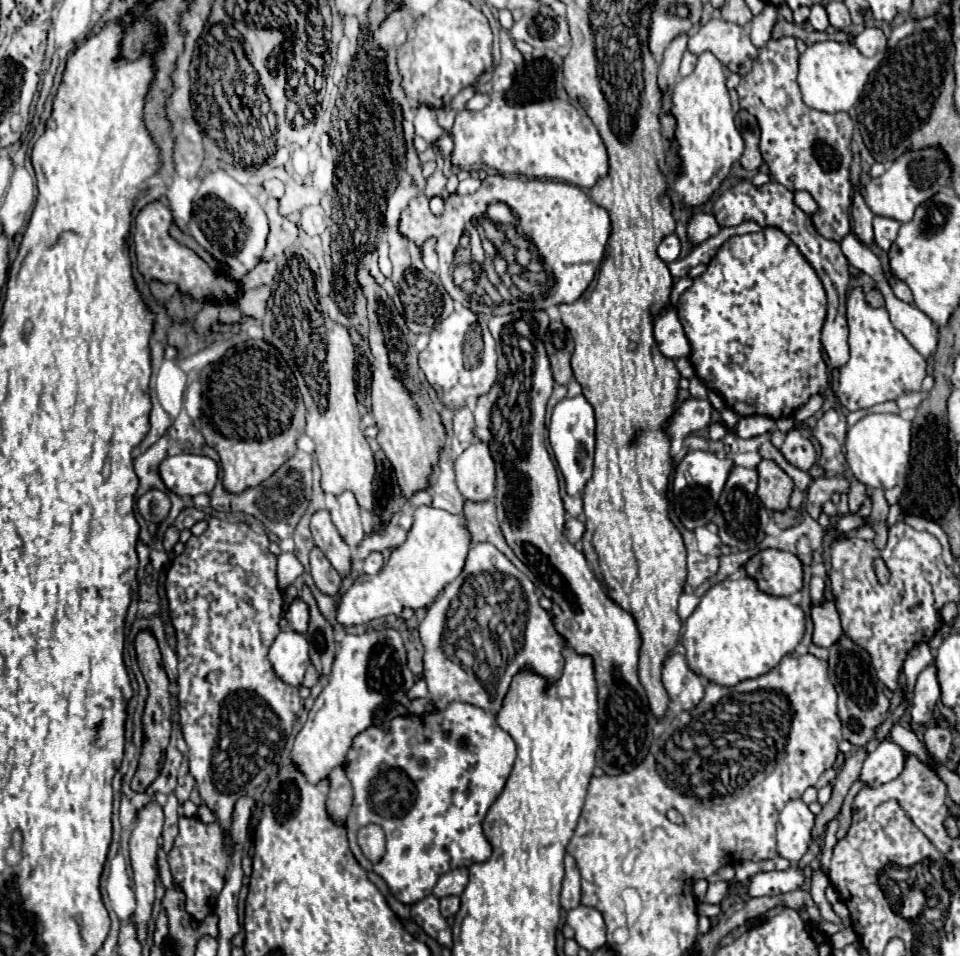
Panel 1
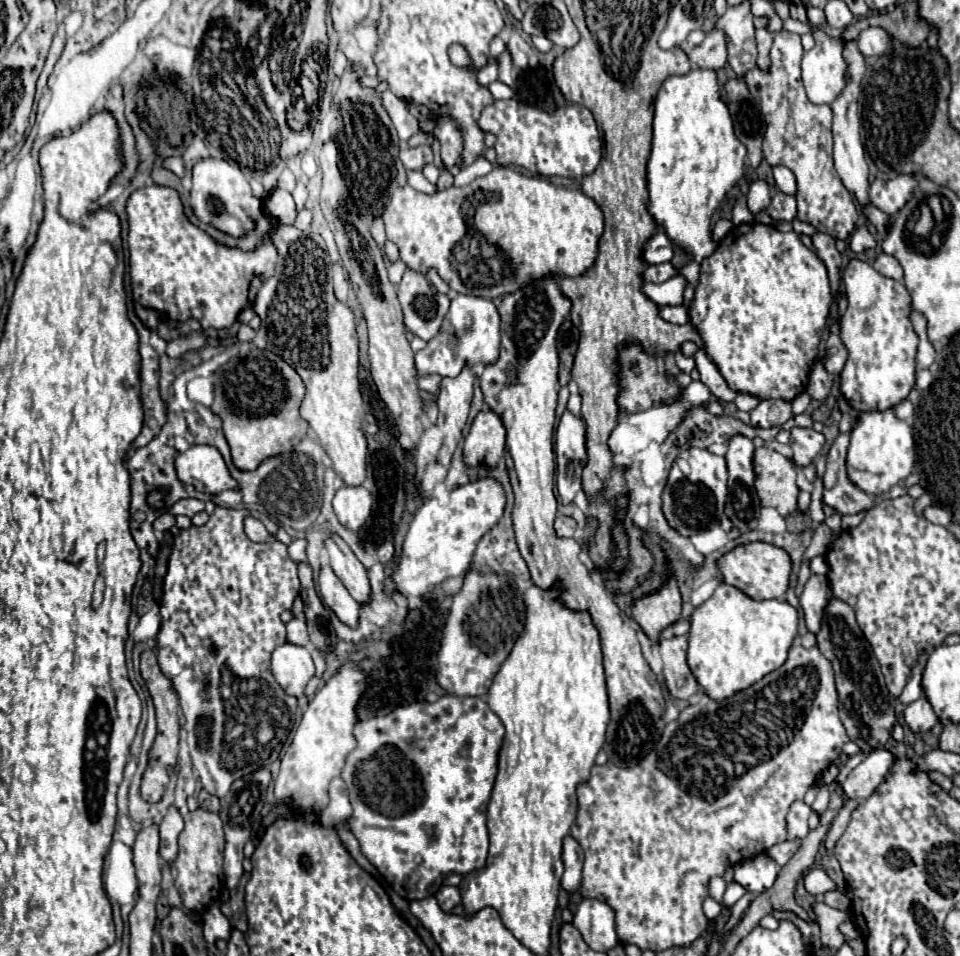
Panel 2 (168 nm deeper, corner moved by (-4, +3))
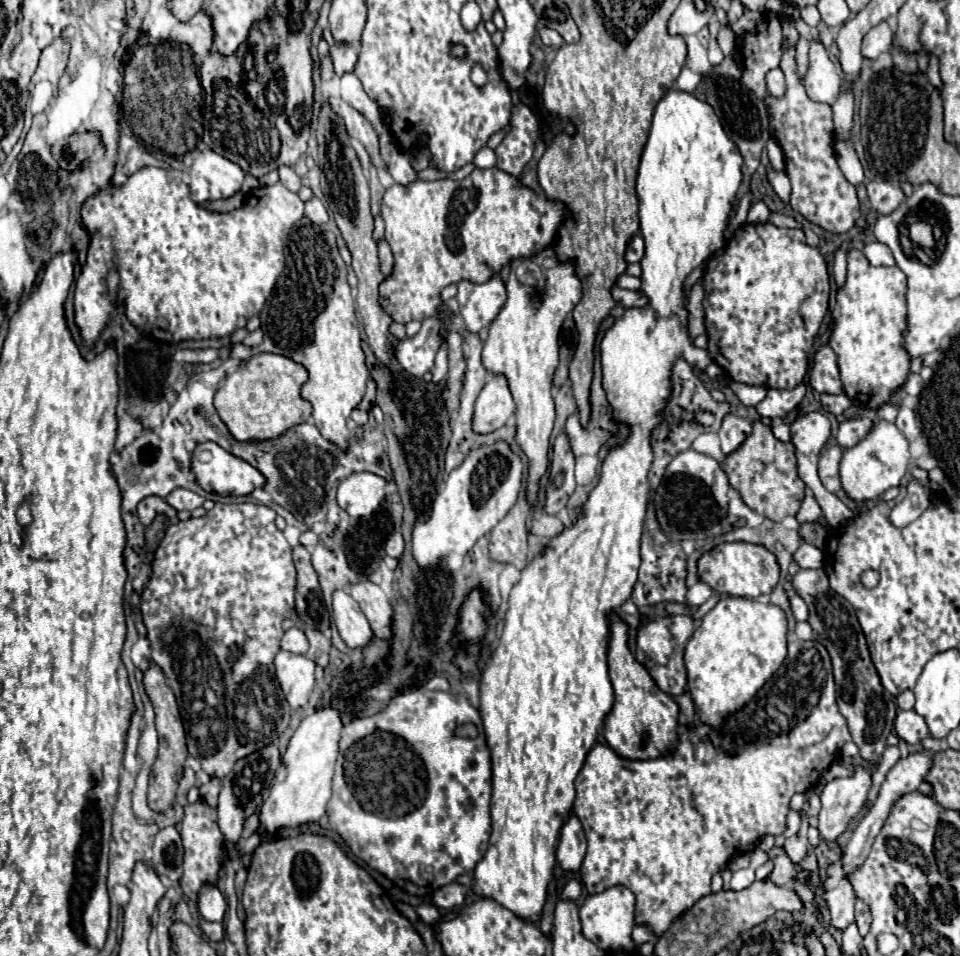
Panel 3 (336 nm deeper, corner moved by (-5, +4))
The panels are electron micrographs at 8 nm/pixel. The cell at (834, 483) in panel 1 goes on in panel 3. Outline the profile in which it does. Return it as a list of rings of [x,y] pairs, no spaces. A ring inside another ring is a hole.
[[[859,418],[859,420],[847,420],[843,424],[839,424],[839,432],[837,432],[837,446],[841,446],[843,450],[855,446],[871,428],[873,420],[869,418]]]

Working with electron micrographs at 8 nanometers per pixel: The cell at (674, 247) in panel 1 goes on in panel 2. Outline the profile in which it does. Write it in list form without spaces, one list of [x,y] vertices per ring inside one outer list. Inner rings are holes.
[[[656,231],[656,233],[644,243],[644,249],[642,249],[642,261],[644,261],[644,263],[650,263],[650,265],[666,263],[666,261],[672,259],[672,255],[674,255],[672,241],[668,241],[666,233],[662,233],[662,231]]]

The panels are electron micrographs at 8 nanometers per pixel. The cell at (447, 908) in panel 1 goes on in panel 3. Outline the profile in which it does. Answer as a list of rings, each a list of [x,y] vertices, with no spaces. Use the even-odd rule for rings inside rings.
[[[451,882],[447,886],[441,886],[437,892],[433,892],[431,900],[441,910],[457,910],[465,902],[465,888],[457,882]]]

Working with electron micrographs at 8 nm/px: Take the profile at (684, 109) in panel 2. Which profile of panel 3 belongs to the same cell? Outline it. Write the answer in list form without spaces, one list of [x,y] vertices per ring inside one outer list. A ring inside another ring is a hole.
[[[679,88],[667,90],[655,106],[649,140],[645,144],[637,176],[641,234],[645,238],[641,292],[649,296],[651,306],[647,306],[645,312],[629,308],[623,320],[615,320],[613,328],[609,328],[601,340],[603,388],[615,410],[615,418],[625,420],[631,426],[631,438],[625,446],[613,448],[607,454],[599,484],[583,506],[577,524],[565,528],[557,538],[553,538],[521,572],[521,580],[513,586],[509,596],[509,610],[505,614],[499,648],[491,654],[491,662],[481,674],[481,718],[493,762],[490,806],[493,832],[487,854],[473,870],[473,892],[493,898],[517,918],[525,918],[527,922],[537,922],[541,918],[547,900],[547,886],[557,862],[555,848],[559,832],[565,820],[569,820],[575,800],[573,782],[583,768],[587,754],[597,744],[599,730],[605,726],[605,716],[613,708],[613,688],[607,674],[607,614],[629,600],[641,566],[639,540],[649,492],[647,472],[653,462],[649,436],[651,428],[661,420],[659,412],[667,402],[671,366],[677,358],[685,358],[697,370],[705,370],[711,364],[707,350],[691,346],[687,338],[683,280],[711,254],[725,246],[723,230],[743,180],[741,166],[743,156],[725,134],[713,108],[695,94]]]

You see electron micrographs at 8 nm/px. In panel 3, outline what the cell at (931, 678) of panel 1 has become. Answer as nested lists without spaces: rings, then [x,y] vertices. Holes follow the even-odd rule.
[[[901,710],[901,712],[897,712],[895,730],[897,730],[897,736],[901,740],[905,740],[907,744],[917,744],[925,736],[929,736],[929,728],[925,724],[925,718],[919,716],[915,710]]]

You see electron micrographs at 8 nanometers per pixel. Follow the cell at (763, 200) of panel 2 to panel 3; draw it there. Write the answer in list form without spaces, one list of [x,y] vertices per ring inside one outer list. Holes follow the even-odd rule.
[[[757,200],[751,204],[749,208],[749,216],[747,216],[747,222],[753,222],[753,224],[759,224],[759,222],[765,222],[769,218],[769,208],[763,200]]]

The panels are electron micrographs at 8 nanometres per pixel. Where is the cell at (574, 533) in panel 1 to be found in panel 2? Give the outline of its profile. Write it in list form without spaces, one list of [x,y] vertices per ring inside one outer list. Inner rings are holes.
[[[560,515],[554,519],[554,531],[558,537],[572,537],[574,529],[576,529],[576,521],[572,517]]]

